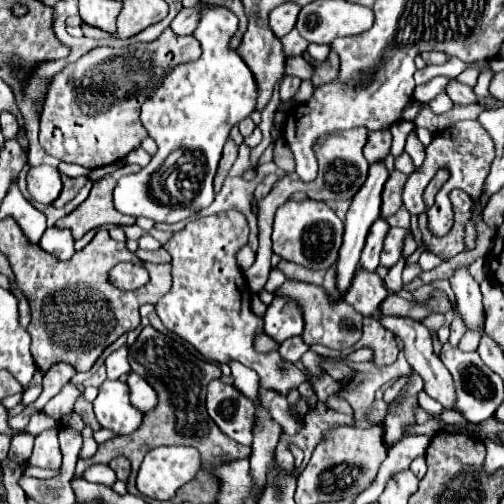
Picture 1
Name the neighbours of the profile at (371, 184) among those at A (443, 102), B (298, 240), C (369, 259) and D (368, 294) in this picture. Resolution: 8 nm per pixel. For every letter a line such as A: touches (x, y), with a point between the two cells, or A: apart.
A: apart
B: touches (341, 243)
C: touches (366, 239)
D: touches (350, 281)

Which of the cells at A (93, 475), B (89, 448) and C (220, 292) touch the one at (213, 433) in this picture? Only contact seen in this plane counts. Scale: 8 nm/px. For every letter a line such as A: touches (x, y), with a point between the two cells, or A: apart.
A: touches (93, 464)
B: touches (89, 456)
C: touches (194, 348)

